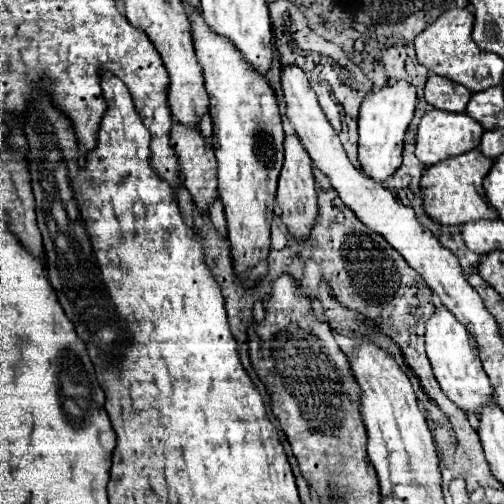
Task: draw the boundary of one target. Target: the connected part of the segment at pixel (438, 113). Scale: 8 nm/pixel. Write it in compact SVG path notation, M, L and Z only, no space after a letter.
M438 108L428 110L418 126L418 136L416 136L416 158L426 164L438 164L446 158L452 156L460 156L468 150L474 150L480 146L480 138L484 134L484 128L480 128L480 124L476 124L476 120L472 120L468 114L452 114L452 112L444 112Z

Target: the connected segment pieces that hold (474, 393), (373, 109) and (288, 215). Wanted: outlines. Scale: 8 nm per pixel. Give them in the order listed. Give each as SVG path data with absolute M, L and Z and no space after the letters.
M436 306L432 316L426 320L426 354L430 358L430 364L434 368L434 376L442 388L442 392L456 402L466 414L474 412L478 414L480 406L492 396L492 384L482 370L476 342L468 336L464 324L456 320L444 306Z
M392 80L384 88L368 92L368 96L364 96L360 104L358 160L362 170L376 182L384 182L402 164L402 142L406 128L414 116L416 100L418 94L414 84L406 84L404 80Z
M296 134L286 136L284 140L284 166L278 178L278 192L276 200L280 206L282 222L288 226L290 234L296 238L306 238L314 220L316 220L316 188L314 188L314 174L312 174L312 160L308 152L304 150L300 138Z

